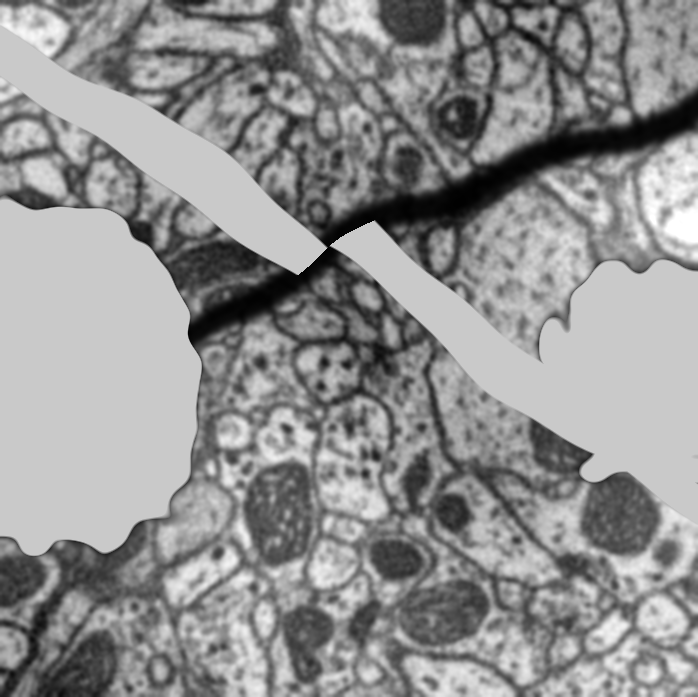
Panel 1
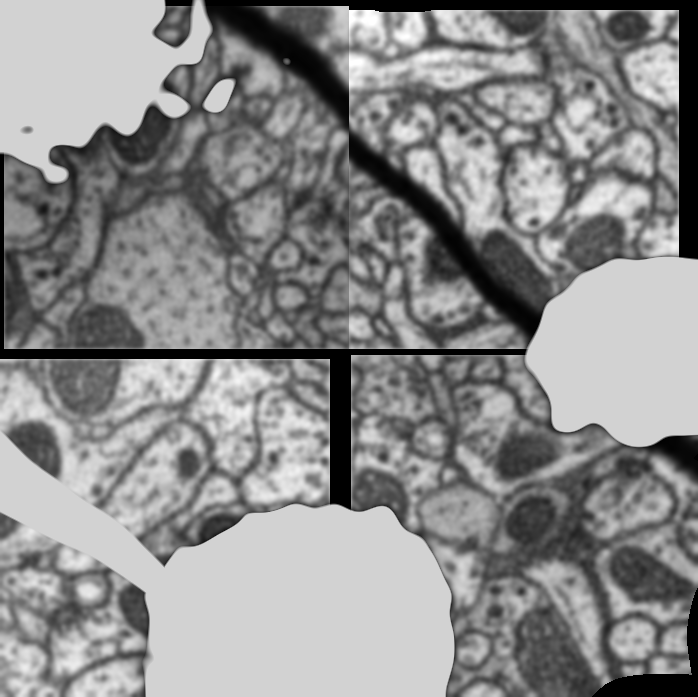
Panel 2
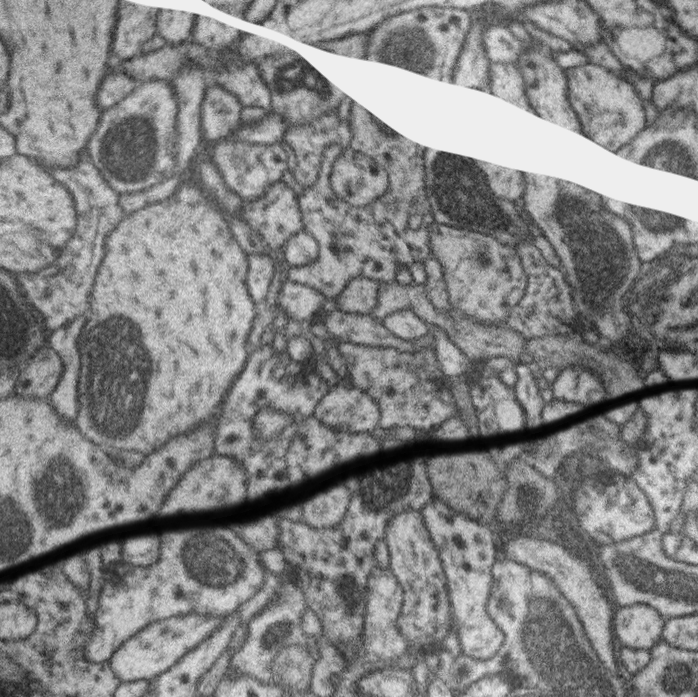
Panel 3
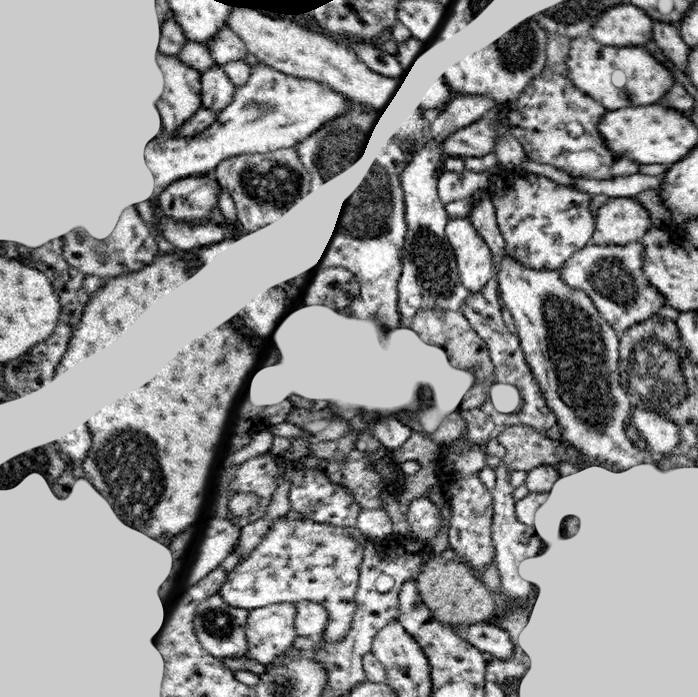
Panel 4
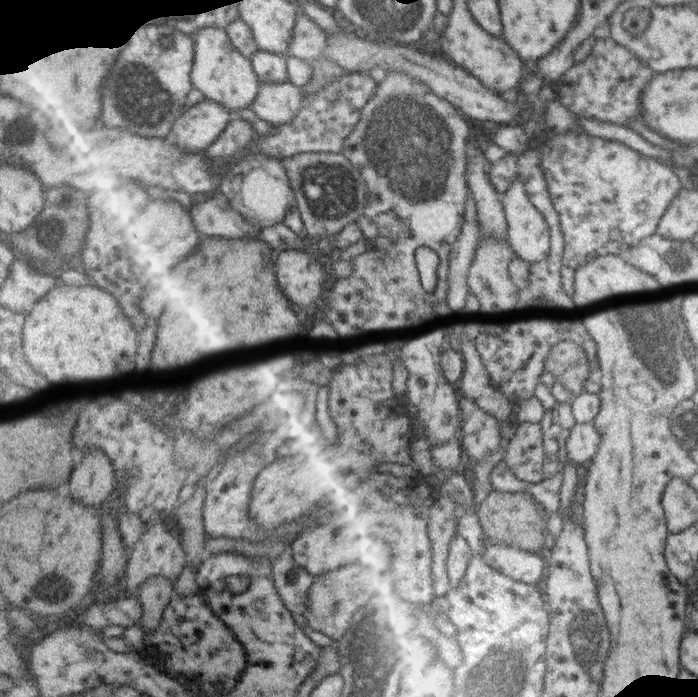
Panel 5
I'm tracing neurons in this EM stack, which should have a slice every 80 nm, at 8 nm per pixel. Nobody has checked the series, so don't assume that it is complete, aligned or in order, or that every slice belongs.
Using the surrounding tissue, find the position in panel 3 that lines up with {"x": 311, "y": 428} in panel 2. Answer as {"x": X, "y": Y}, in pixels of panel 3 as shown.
{"x": 349, "y": 449}

